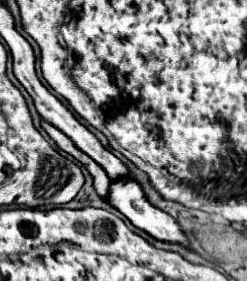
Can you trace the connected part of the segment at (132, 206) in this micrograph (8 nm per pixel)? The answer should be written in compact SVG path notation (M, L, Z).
M122 177L120 181L110 181L108 203L116 207L130 223L160 241L184 243L188 247L186 235L180 225L164 211L156 209L142 193L140 185L132 177Z

